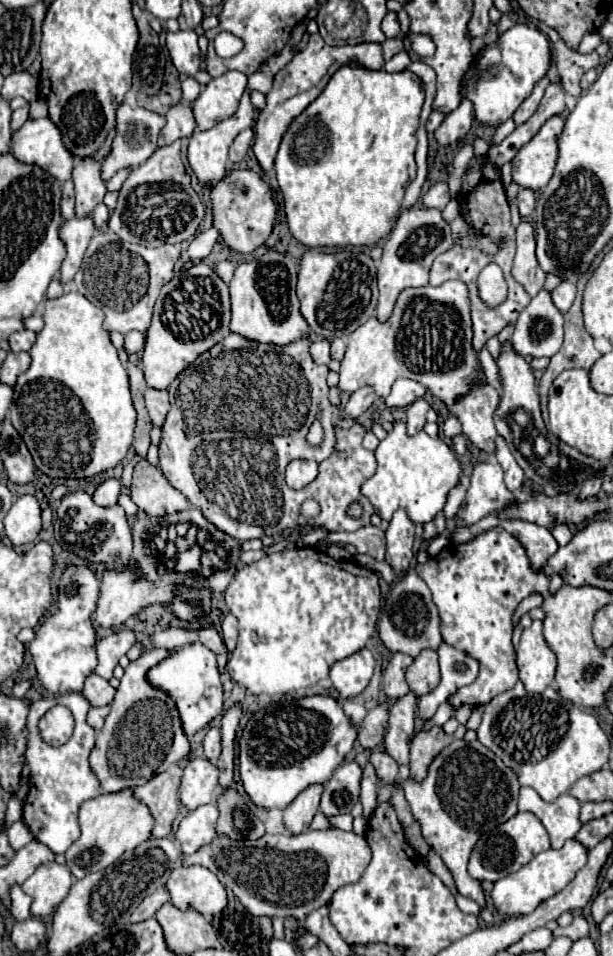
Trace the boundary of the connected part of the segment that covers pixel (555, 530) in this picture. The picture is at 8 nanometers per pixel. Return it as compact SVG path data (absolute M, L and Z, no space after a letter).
M555 524L553 528L549 528L549 532L553 534L553 538L557 540L559 546L565 546L569 542L569 538L573 538L573 532L569 530L567 524Z

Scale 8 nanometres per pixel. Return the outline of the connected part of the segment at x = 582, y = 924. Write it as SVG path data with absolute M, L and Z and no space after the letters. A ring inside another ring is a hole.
M575 916L575 920L567 926L567 928L557 928L553 932L553 936L567 936L571 940L581 940L581 938L587 938L589 936L589 924L583 916Z

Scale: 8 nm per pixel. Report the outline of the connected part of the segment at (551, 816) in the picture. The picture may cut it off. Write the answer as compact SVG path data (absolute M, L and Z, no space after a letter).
M521 788L519 794L519 810L533 812L545 826L551 838L551 848L561 848L565 840L573 838L581 828L579 820L581 804L569 796L561 794L555 802L545 802L533 788Z

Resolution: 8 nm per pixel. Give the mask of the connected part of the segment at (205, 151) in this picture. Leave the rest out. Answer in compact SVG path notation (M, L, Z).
M249 90L243 92L243 98L241 98L241 104L237 108L237 114L233 118L227 118L225 122L219 122L215 128L211 130L205 130L205 132L193 132L191 138L189 138L189 148L187 148L187 160L189 160L189 166L193 170L193 174L197 176L197 180L203 184L205 190L209 190L213 184L217 184L223 176L225 176L225 170L227 170L227 152L229 152L229 146L233 144L235 136L239 132L243 132L245 128L251 128L253 126L253 118L255 118L255 110L251 106L251 98L249 98Z

